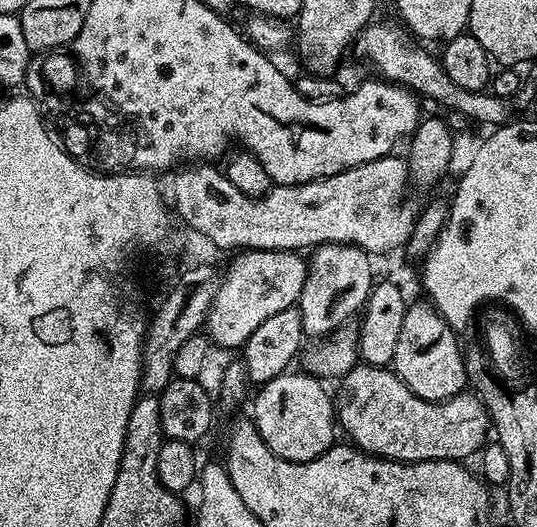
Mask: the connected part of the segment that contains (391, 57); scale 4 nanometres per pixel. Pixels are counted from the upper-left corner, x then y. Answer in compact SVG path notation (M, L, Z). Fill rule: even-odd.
M376 21L361 31L353 43L353 54L363 62L368 62L376 70L380 79L394 82L397 86L405 86L420 99L428 98L431 102L443 106L444 111L461 112L467 117L468 123L480 122L486 128L498 128L512 121L513 106L508 99L499 98L487 90L470 90L460 88L449 80L449 72L445 72L442 61L435 58L427 50L422 50L420 43L400 25L386 26ZM419 45L419 46L418 46Z

